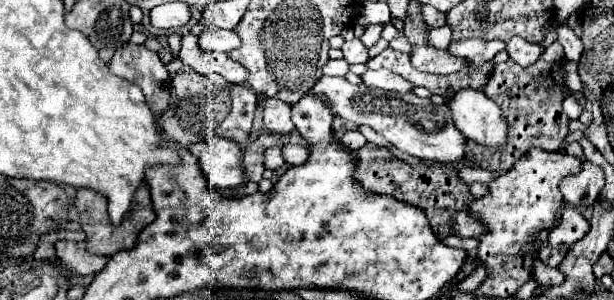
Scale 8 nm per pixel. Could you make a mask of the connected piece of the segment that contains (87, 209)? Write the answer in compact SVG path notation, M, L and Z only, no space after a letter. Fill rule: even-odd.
M141 184L139 192L135 192L133 196L133 204L131 204L131 210L127 212L123 224L119 226L111 226L109 222L109 216L107 216L107 200L105 196L93 192L93 190L77 190L77 198L75 198L75 206L81 214L79 222L83 224L83 232L87 234L87 252L89 254L101 254L101 256L113 256L117 254L119 250L131 250L137 242L137 236L139 232L151 224L155 220L155 212L153 212L153 204L151 204L151 198L149 198L149 188L147 184Z

